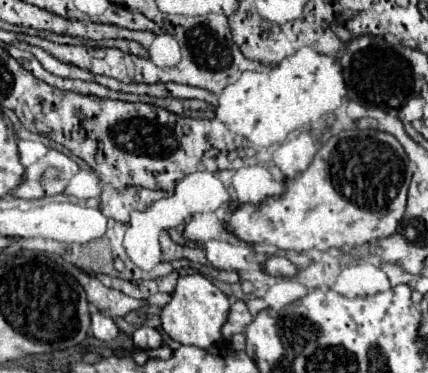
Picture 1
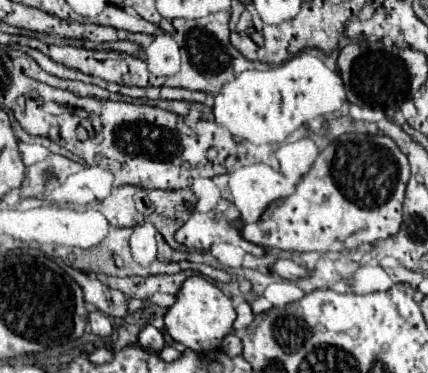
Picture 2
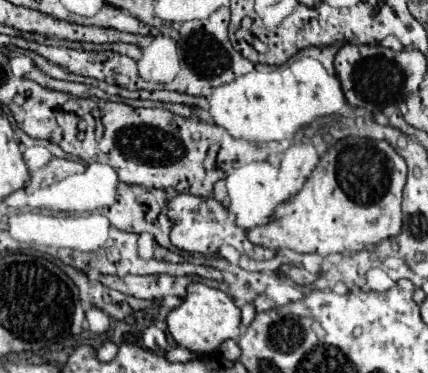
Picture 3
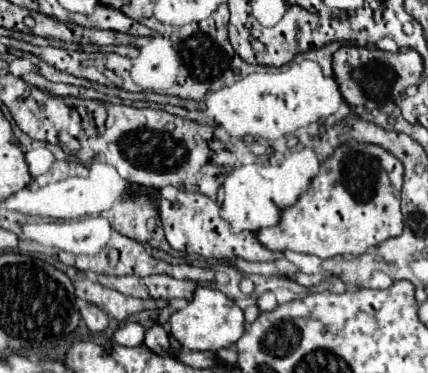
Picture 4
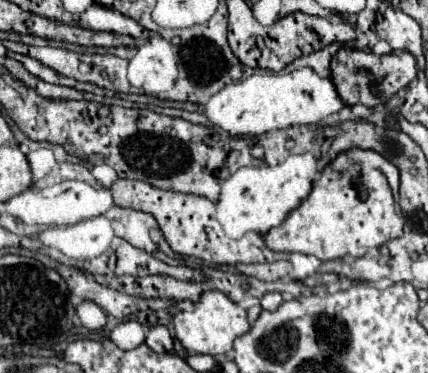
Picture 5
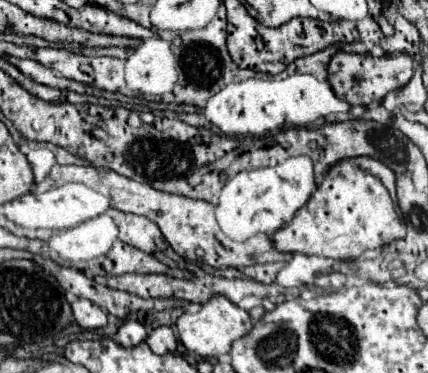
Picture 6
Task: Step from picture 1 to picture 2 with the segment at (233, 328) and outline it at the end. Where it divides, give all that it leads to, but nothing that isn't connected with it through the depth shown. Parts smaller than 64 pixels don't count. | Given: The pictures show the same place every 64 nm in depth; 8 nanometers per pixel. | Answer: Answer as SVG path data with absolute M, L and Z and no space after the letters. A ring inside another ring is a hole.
M240 302L240 304L236 306L234 330L238 332L238 330L248 328L248 324L252 324L252 320L254 320L254 314L252 314L252 310L250 310L250 304L248 304L248 302Z

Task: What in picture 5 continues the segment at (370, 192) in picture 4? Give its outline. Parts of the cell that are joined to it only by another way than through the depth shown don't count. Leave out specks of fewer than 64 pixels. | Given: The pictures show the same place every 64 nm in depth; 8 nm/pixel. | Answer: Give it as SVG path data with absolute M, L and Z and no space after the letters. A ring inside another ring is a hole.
M350 148L340 152L330 164L324 166L322 176L314 182L312 192L298 208L294 208L286 220L264 234L264 244L276 252L302 252L314 254L320 260L334 260L346 254L364 256L370 248L378 248L388 240L400 238L404 228L404 216L398 204L398 186L400 186L400 170L386 160L376 150Z

